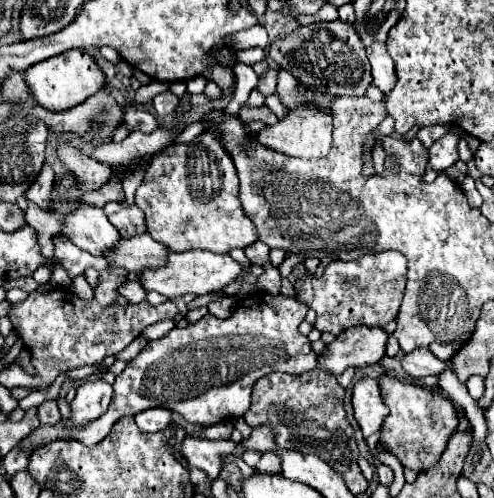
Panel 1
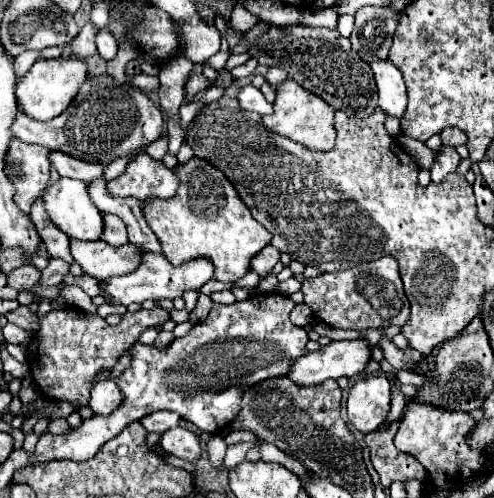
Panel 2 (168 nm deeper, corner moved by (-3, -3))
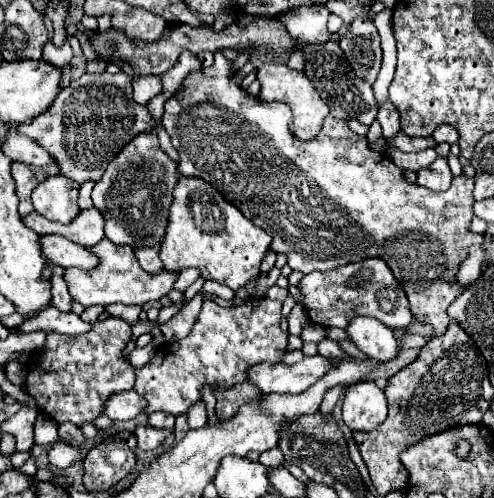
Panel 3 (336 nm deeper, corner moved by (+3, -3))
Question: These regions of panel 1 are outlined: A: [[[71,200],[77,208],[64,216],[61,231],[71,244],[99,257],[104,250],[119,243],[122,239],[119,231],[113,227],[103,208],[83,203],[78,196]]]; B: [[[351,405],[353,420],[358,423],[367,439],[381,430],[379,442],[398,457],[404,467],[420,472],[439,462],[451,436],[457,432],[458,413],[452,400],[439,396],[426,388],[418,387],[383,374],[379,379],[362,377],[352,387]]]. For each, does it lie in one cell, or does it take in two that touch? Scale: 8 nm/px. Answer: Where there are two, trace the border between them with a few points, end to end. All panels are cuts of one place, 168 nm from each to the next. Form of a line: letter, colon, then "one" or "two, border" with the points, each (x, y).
A: one
B: two, border (378, 379), (381, 395), (388, 409), (381, 425), (382, 428)

